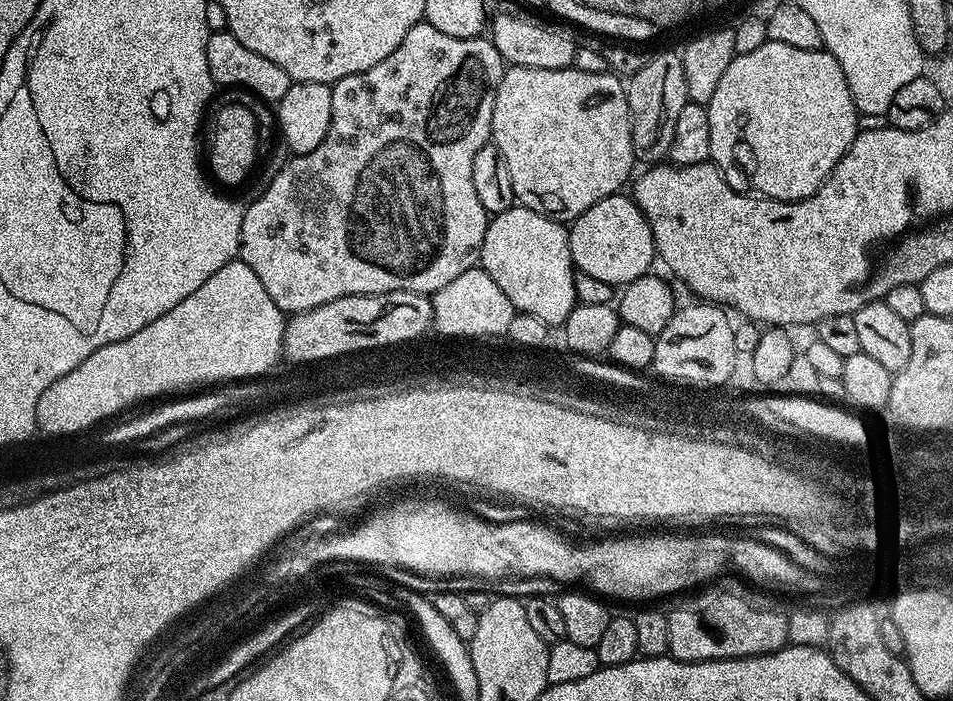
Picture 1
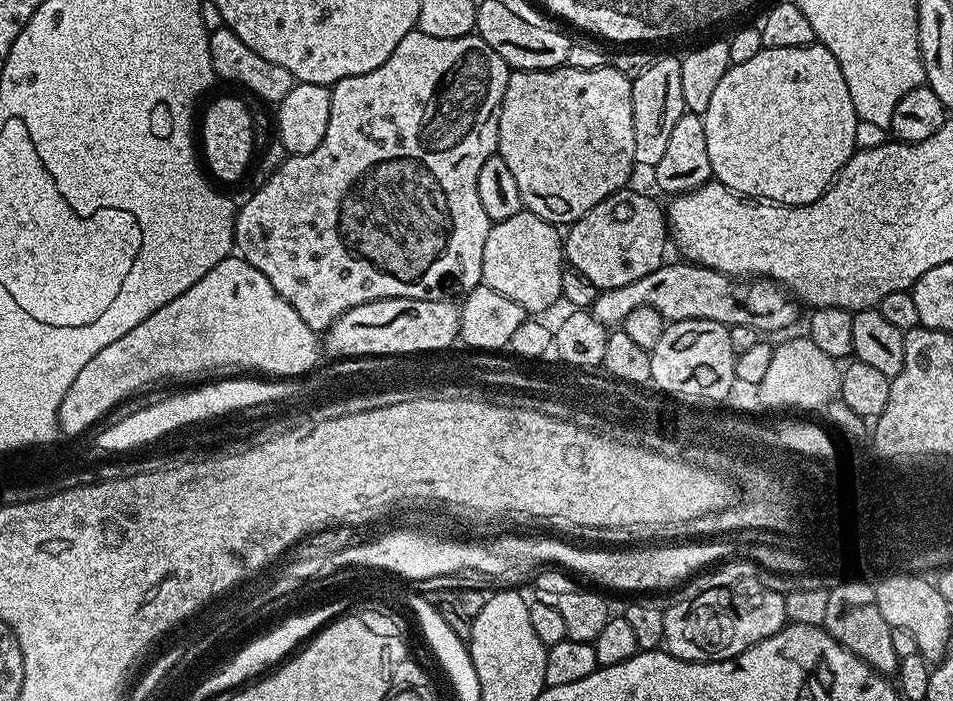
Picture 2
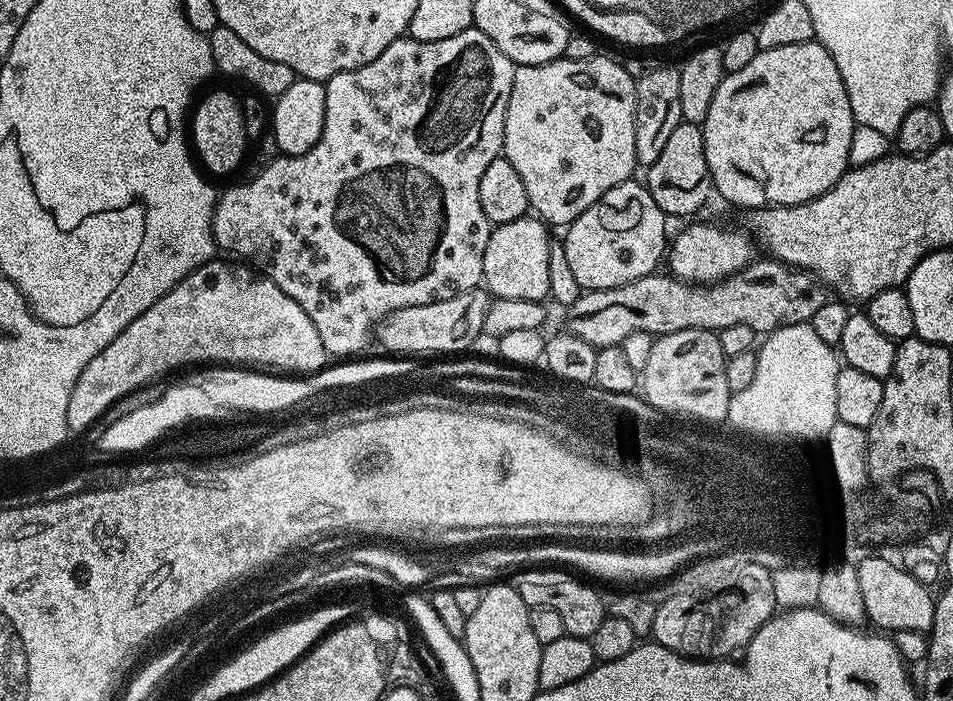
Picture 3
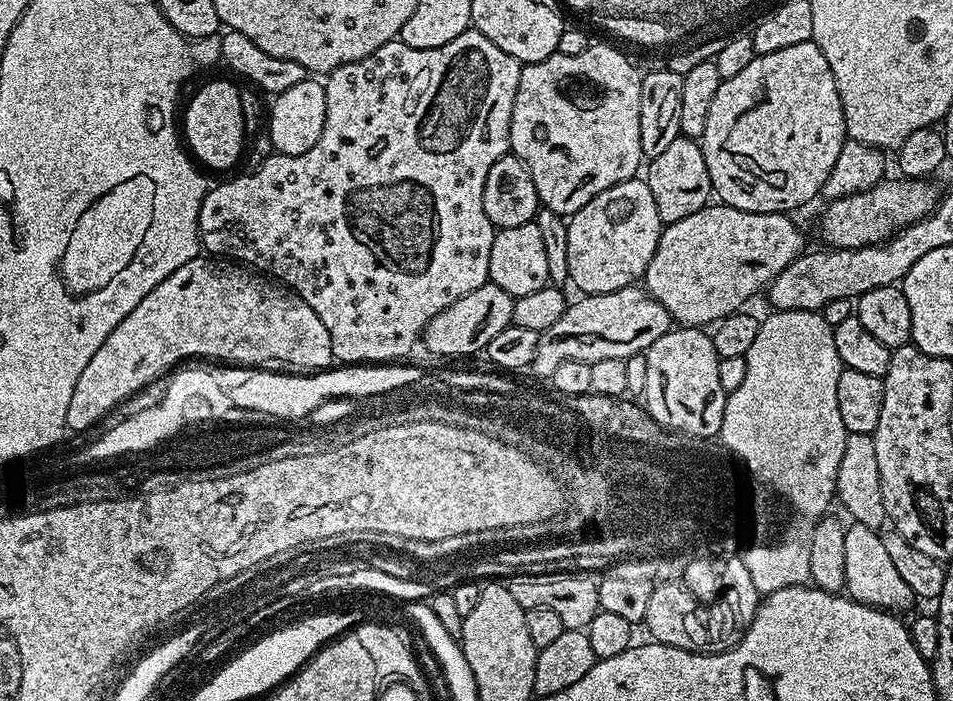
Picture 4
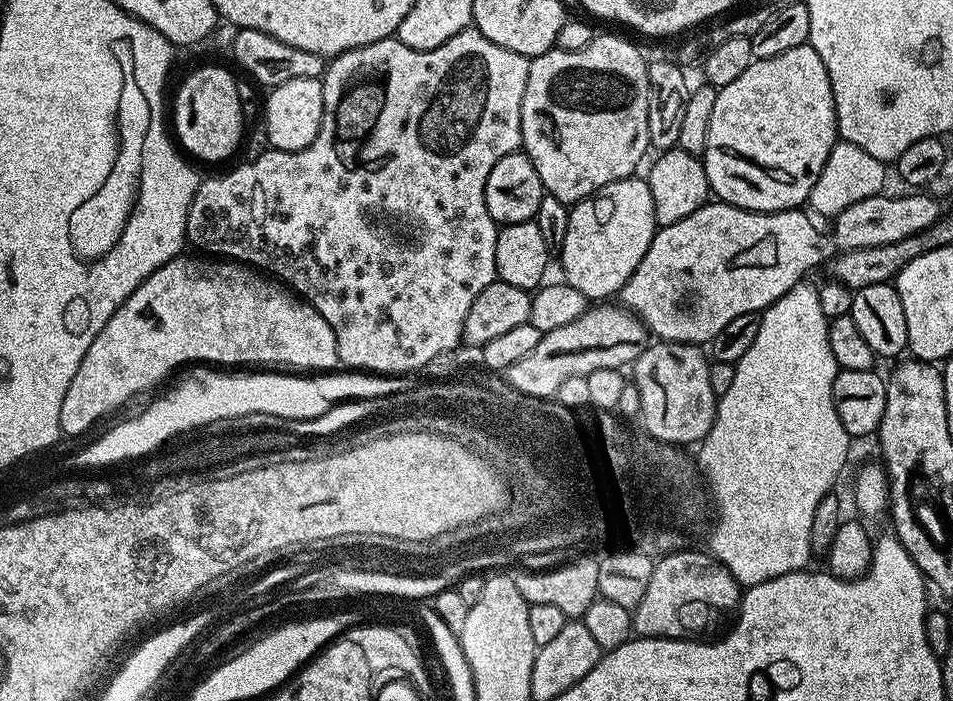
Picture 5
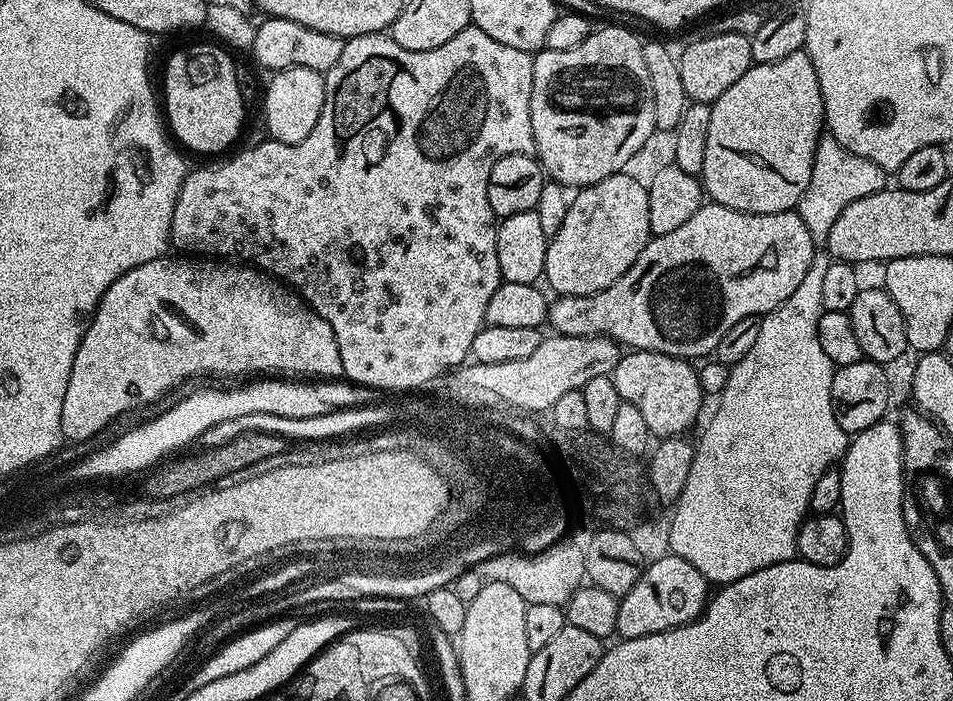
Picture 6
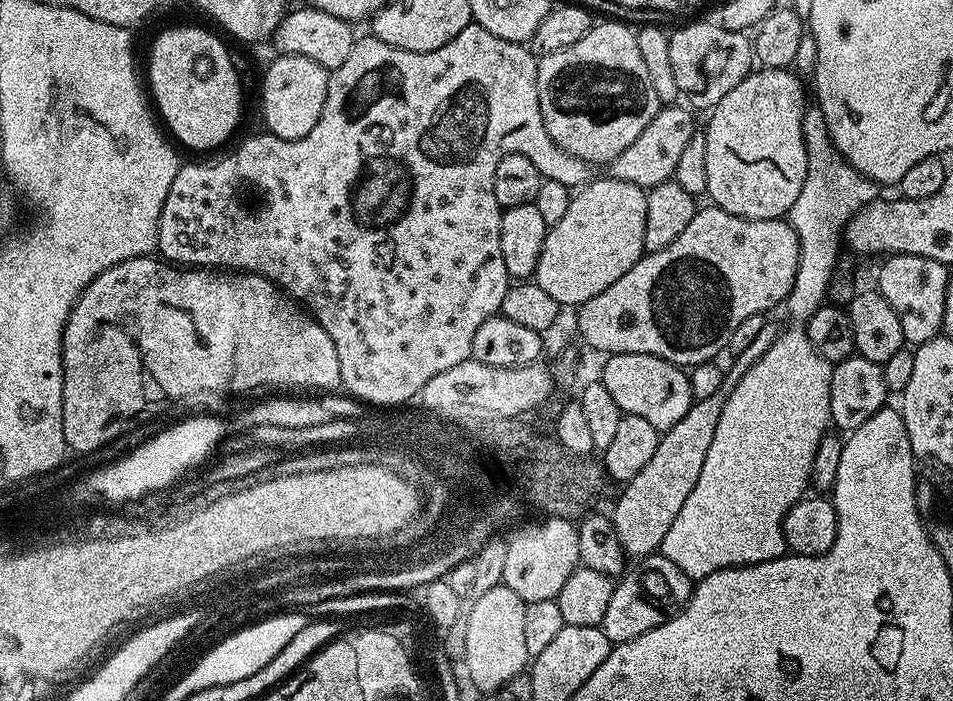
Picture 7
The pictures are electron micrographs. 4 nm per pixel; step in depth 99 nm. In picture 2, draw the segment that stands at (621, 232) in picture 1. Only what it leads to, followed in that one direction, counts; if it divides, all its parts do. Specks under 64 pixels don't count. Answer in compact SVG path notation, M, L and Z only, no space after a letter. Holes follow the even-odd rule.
M621 190L610 194L567 229L564 255L567 263L598 290L621 288L638 278L646 278L665 263L664 247L669 247L668 221L660 208L640 192Z

